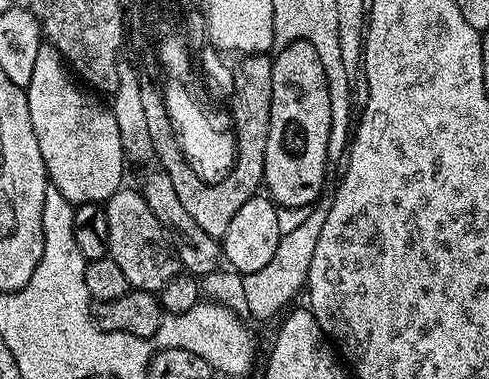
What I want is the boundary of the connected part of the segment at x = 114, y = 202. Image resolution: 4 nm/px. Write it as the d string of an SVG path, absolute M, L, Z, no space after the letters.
M141 189L119 190L104 204L108 216L108 257L124 272L130 288L161 292L180 274L180 263L172 249L168 231L152 216L152 208L142 199Z

